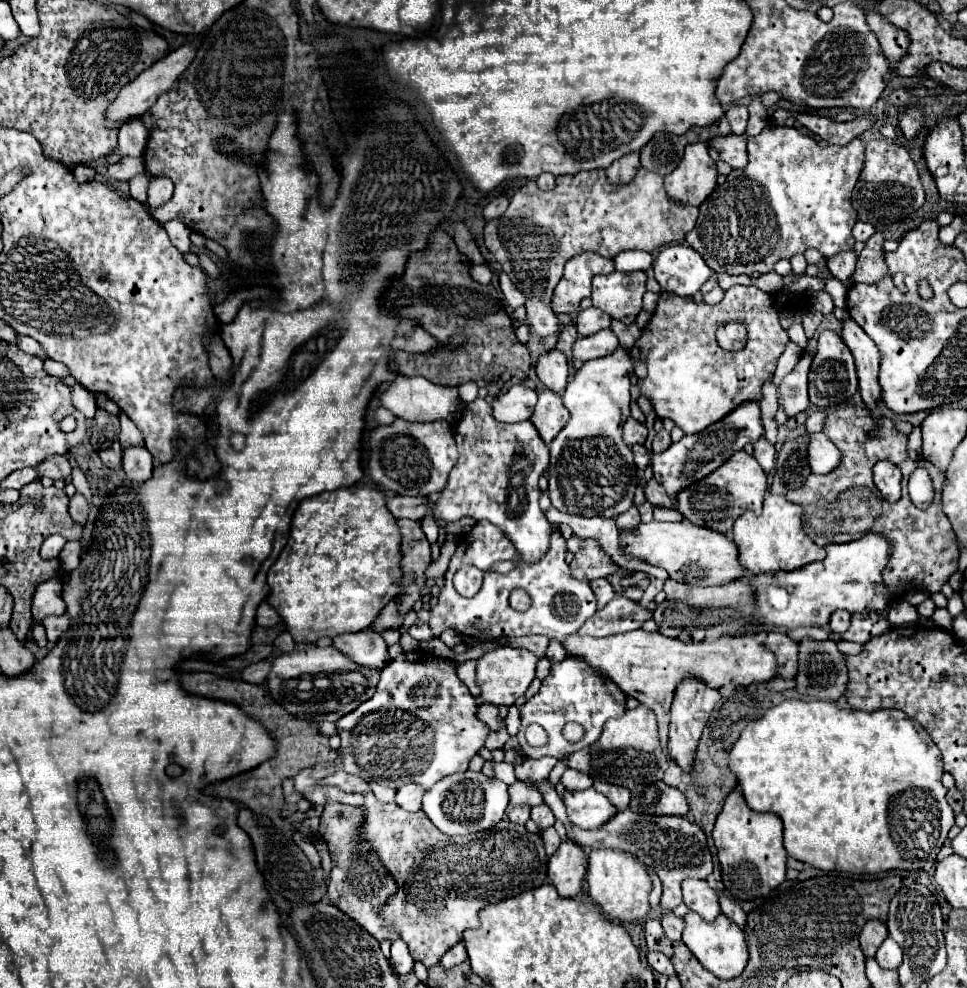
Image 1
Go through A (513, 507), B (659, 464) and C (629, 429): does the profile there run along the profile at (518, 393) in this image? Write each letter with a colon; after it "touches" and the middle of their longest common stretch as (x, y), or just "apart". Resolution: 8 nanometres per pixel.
A: touches (504, 422)
B: apart
C: apart

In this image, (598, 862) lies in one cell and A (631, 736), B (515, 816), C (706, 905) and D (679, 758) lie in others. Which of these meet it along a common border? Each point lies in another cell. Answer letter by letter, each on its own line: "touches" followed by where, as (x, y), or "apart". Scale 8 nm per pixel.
A: apart
B: apart
C: apart
D: apart

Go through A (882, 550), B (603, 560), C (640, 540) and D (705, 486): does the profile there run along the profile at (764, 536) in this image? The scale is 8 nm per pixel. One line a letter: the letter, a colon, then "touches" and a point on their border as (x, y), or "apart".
A: touches (793, 569)
B: apart
C: touches (738, 554)
D: touches (750, 511)

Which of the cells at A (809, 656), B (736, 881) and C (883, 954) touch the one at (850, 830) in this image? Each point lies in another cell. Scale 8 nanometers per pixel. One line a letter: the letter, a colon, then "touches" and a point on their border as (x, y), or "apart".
A: touches (824, 700)
B: touches (766, 812)
C: apart

